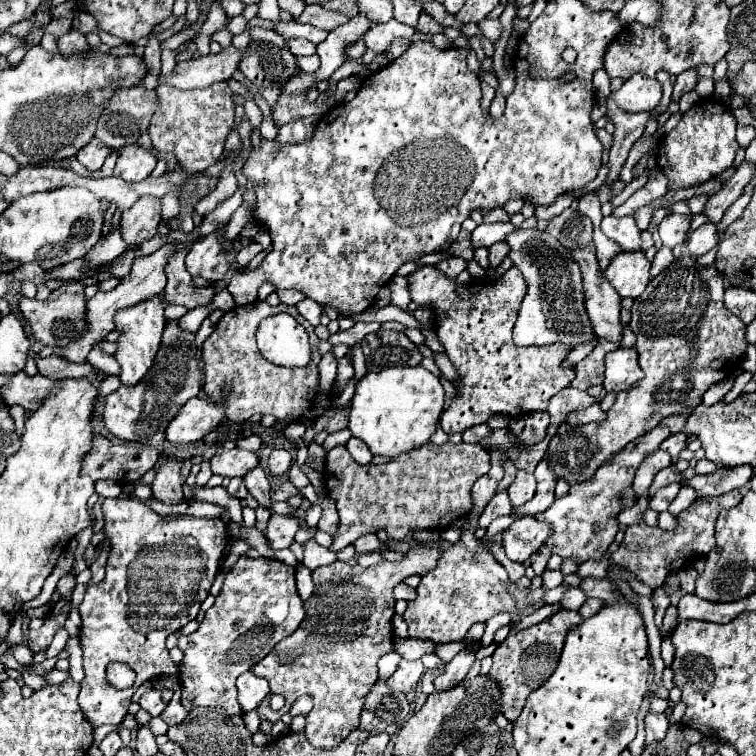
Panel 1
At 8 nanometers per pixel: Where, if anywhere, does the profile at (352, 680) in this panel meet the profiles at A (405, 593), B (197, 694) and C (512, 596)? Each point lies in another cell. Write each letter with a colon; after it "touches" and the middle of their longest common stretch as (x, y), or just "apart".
A: touches (393, 589)
B: touches (283, 637)
C: touches (436, 564)

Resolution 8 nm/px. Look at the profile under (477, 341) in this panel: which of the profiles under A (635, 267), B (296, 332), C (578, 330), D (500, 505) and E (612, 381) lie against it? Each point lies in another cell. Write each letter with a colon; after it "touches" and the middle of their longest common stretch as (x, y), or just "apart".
A: apart
B: apart
C: touches (517, 317)
D: apart
E: apart

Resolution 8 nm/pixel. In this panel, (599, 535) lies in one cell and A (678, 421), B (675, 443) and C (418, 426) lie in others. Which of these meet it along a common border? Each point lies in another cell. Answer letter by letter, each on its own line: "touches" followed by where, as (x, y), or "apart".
A: touches (666, 427)
B: touches (662, 440)
C: apart

